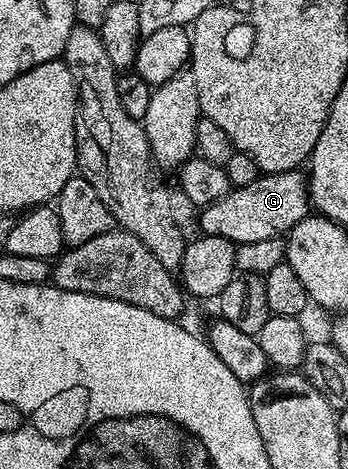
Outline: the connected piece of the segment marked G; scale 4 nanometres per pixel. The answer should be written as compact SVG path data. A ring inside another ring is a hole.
M291 169L281 173L266 173L258 179L254 179L254 183L249 183L246 187L233 189L231 193L226 194L218 203L203 206L199 213L199 232L201 234L224 237L235 246L242 243L255 243L257 239L284 237L302 218L309 216L308 178L300 169Z

